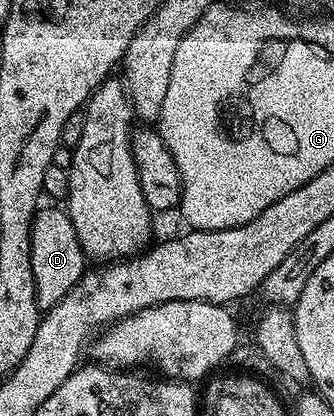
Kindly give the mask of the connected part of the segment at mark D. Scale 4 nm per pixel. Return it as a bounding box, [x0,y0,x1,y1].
[32,207,86,310]

